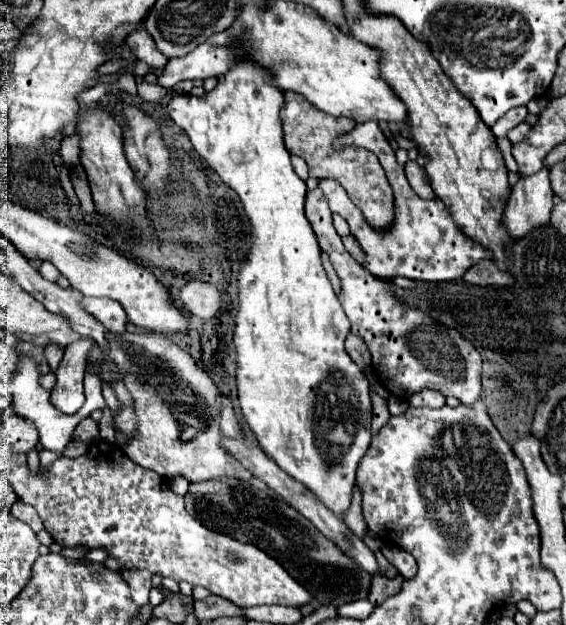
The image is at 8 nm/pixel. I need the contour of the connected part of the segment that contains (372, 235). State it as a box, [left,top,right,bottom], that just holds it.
[319,121,491,281]

